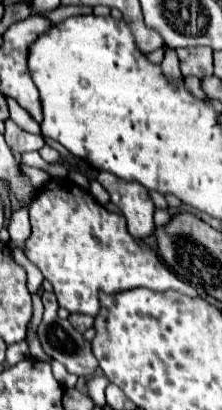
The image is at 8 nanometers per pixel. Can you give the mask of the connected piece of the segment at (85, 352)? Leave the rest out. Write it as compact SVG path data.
M43 293L43 305L45 313L37 329L43 351L51 359L63 363L69 373L89 379L99 367L89 343L83 341L83 335L75 331L69 321L57 317L57 299L53 293Z

